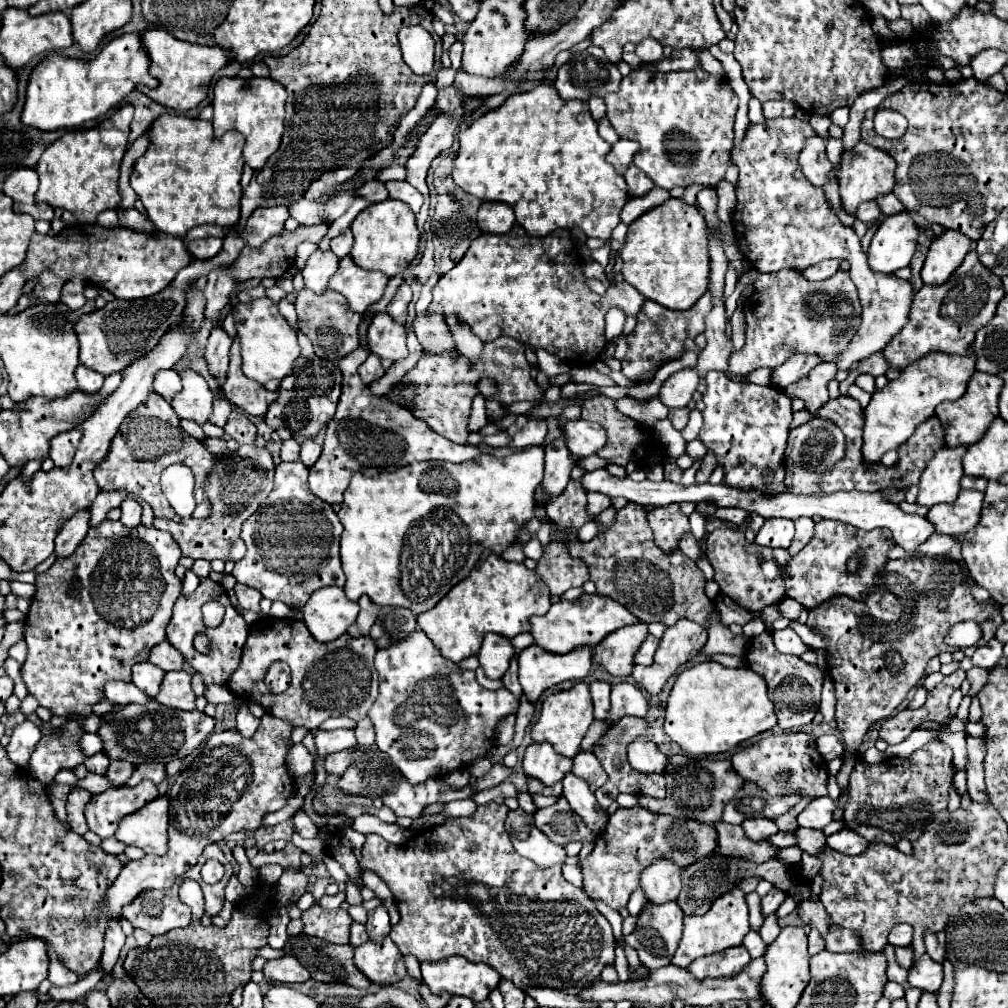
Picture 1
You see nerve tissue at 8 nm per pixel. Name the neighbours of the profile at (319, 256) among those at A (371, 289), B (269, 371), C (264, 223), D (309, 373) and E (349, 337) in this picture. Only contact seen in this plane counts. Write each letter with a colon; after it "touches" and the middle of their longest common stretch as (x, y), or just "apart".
A: touches (333, 274)
B: apart
C: apart
D: apart
E: touches (316, 292)

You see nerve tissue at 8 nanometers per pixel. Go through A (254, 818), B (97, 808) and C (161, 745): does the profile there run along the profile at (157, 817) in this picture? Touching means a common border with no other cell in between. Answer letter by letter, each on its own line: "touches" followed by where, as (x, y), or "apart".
A: touches (167, 831)
B: touches (133, 812)
C: apart

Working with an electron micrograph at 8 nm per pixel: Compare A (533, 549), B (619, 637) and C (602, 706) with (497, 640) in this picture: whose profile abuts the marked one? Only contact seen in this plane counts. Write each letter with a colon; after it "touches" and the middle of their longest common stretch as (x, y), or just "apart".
A: apart
B: apart
C: apart

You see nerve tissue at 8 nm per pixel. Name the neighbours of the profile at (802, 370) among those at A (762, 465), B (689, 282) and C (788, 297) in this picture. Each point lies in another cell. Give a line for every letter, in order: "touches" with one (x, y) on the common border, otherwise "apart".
A: touches (775, 387)
B: apart
C: touches (799, 354)

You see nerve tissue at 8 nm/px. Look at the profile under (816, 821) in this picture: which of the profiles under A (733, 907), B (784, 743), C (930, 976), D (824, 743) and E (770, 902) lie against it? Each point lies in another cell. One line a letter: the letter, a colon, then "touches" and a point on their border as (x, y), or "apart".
A: apart
B: touches (802, 810)
C: apart
D: apart
E: apart

